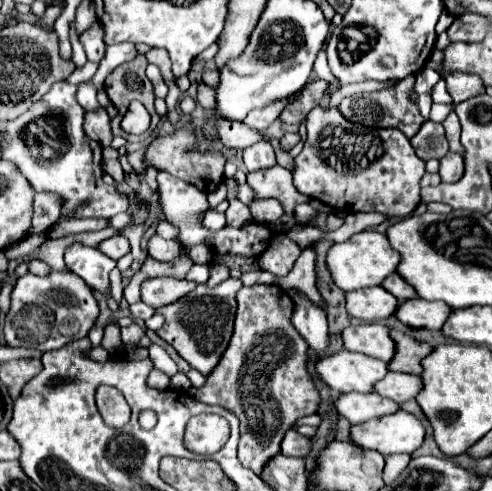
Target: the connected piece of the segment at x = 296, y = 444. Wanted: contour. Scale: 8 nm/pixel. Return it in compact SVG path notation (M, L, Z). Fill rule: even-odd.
M288 430L282 440L282 454L284 456L302 456L306 458L312 450L312 440L298 434L296 430Z

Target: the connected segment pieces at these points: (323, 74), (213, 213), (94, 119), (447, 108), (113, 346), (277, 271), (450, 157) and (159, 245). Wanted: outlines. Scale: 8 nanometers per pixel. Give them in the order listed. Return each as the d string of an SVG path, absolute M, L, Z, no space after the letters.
M324 50L320 52L320 56L316 58L316 64L314 64L314 72L316 72L316 76L318 78L322 78L322 80L326 80L326 82L330 82L330 84L336 84L336 78L332 78L330 74L330 68L328 68L328 64L326 64L326 54L324 54Z
M209 209L205 213L203 224L210 231L218 231L226 224L225 213L220 213L215 209Z
M104 108L86 114L84 132L88 134L90 140L98 142L100 146L110 146L114 136L112 136L112 128L110 128L110 116L106 114Z
M432 104L430 118L432 118L434 122L442 122L452 110L454 110L454 104Z
M117 324L109 325L104 329L101 346L107 350L114 351L122 344L120 327Z
M282 234L274 238L270 248L258 258L258 264L262 270L282 278L292 270L298 256L300 256L300 248L286 234Z
M448 152L440 160L440 178L442 182L458 182L464 174L464 158L456 156L454 152Z
M154 234L148 240L148 254L152 258L156 258L156 260L172 260L172 258L176 258L176 256L182 254L182 248L176 242L164 240L164 238L160 238L160 236Z

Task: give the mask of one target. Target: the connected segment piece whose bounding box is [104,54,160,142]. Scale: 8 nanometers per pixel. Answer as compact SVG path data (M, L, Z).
M138 54L134 60L130 62L124 62L120 66L116 66L112 70L112 74L106 78L104 82L104 90L106 94L110 96L112 104L118 108L118 114L124 116L126 110L128 110L128 104L132 100L138 100L146 106L146 110L150 112L152 116L152 122L150 122L150 128L148 132L140 134L140 136L130 136L126 134L128 140L134 140L134 142L140 142L140 140L146 140L148 136L154 134L154 128L156 124L160 122L160 116L154 112L154 92L152 92L152 84L150 80L146 78L144 70L148 66L148 60Z

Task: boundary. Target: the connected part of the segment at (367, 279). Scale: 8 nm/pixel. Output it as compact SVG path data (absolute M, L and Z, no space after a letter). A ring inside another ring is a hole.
M364 230L354 234L350 240L342 244L334 244L328 252L328 270L332 272L334 282L344 290L360 290L368 286L380 286L386 276L396 272L400 264L400 254L390 246L386 234L374 232L374 230Z

